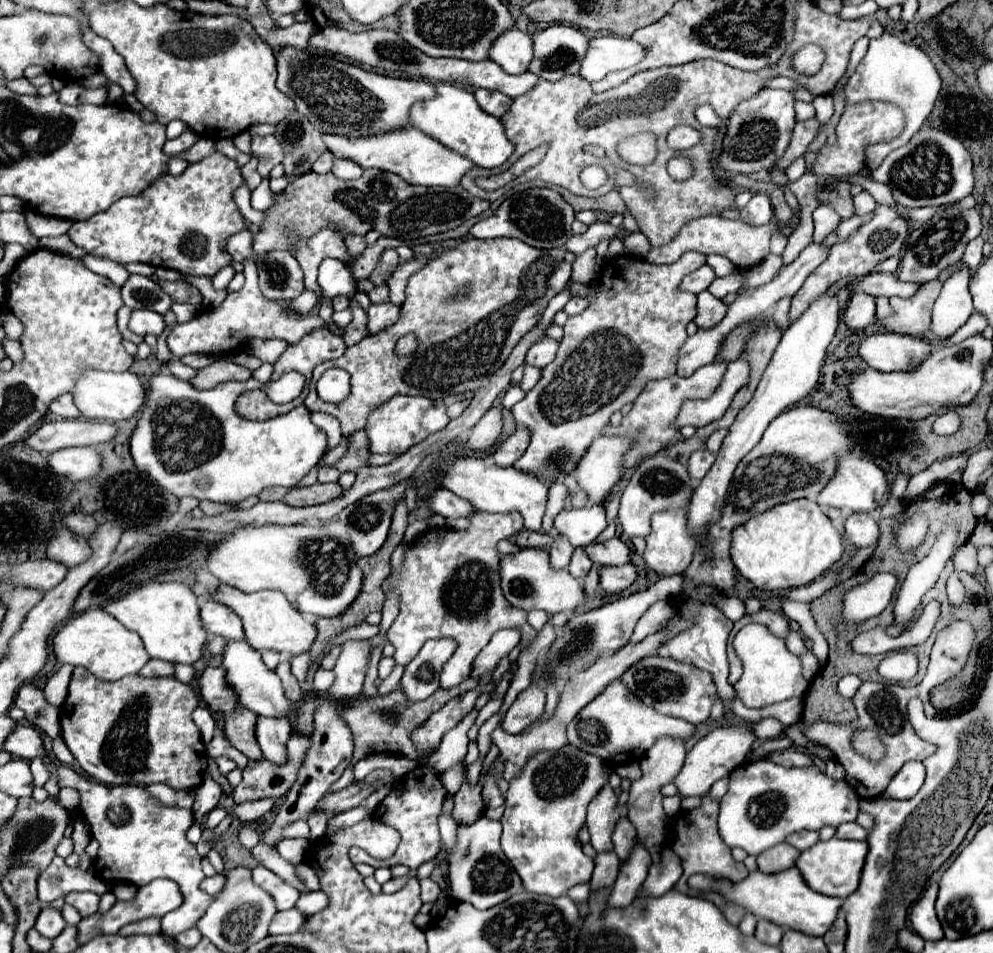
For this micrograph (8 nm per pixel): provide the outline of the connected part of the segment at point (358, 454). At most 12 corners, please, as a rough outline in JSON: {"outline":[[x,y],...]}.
{"outline":[[366,432],[346,438],[346,454],[334,464],[358,472],[368,464]]}

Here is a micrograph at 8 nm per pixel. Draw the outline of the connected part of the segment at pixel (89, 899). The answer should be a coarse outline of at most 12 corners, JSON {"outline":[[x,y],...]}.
{"outline":[[70,892],[66,904],[74,906],[82,918],[88,916],[88,904],[98,904],[94,892]]}

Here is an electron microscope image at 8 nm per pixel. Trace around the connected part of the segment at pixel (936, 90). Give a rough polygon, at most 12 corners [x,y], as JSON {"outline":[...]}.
{"outline":[[892,34],[870,40],[844,88],[846,104],[894,102],[906,126],[870,144],[878,168],[926,122],[942,82],[926,82],[934,64]]}

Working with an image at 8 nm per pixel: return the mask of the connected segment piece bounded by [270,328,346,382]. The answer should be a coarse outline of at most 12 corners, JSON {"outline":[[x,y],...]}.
{"outline":[[326,328],[290,344],[274,362],[270,382],[296,370],[312,370],[340,358],[346,344]]}

